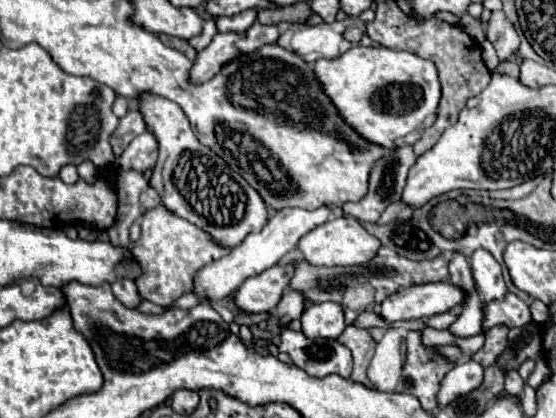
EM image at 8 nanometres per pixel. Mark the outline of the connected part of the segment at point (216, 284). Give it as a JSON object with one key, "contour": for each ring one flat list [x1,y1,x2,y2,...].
{"contour":[[323,204,323,208,315,208,315,210,305,210,305,208,279,210,275,216,269,218,269,222,263,226,261,232,247,236,243,240,243,244,231,248,231,252,227,256,223,256,221,260,199,270,197,278,195,278,195,294,209,296,211,300,219,300,219,298,233,294,243,284,243,280,257,276,263,270,271,268,273,264,281,262,281,258,287,252,297,248,297,242,301,240,301,236,305,236,309,230,321,226,321,224,325,224,329,220,329,216,331,216,331,206,327,206,327,204]]}

